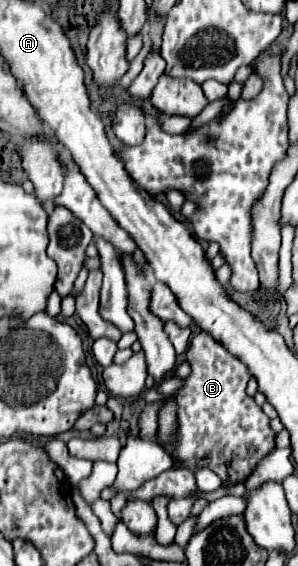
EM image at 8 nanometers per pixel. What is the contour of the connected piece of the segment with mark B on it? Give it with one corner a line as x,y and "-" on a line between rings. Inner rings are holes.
201,332
191,338
191,346
187,350
187,362
191,364
193,372
185,378
185,386
177,392
177,404
179,404
179,438
173,446
167,446
167,450
175,456
179,462
179,468
211,468
217,472
223,480
223,486
243,484
255,466
275,448
275,432
269,428
269,418
263,414
261,406
255,404
251,396
245,394
247,382
251,380
251,374
247,366
233,354
229,354
223,344
213,340
207,332

